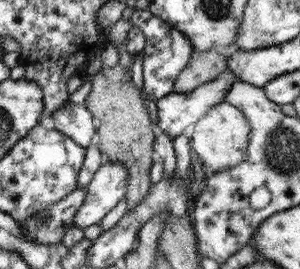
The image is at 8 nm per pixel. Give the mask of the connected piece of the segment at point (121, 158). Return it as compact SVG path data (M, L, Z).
M120 63L115 67L101 68L91 80L92 87L85 106L97 122L98 149L108 158L108 162L120 164L126 169L128 183L124 200L127 202L126 214L132 213L139 203L148 199L152 187L150 169L156 160L153 148L156 136L152 119L145 108L142 89L135 85L129 69Z

